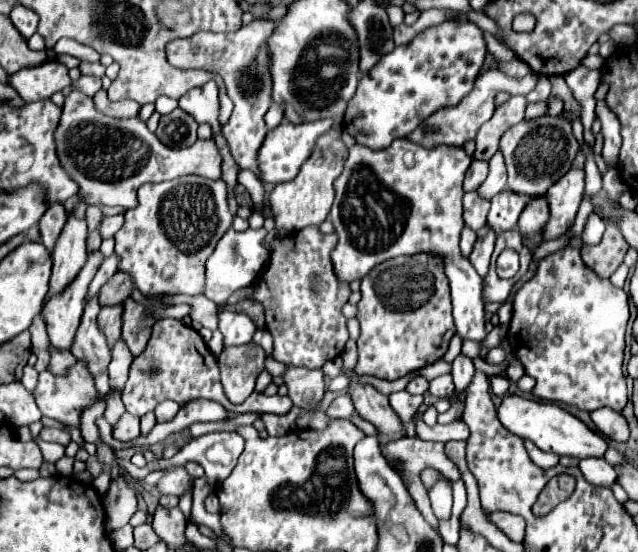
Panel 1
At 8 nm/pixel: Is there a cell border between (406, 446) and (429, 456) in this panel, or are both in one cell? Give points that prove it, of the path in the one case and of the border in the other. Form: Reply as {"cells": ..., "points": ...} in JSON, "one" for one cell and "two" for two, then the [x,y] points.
{"cells":"one","points":[[416,453]]}

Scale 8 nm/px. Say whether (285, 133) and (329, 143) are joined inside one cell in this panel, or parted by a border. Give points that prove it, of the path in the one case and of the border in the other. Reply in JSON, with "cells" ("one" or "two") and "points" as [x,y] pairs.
{"cells":"two","points":[[275,185],[294,179],[299,174],[301,165],[311,156],[317,139],[331,131]]}

